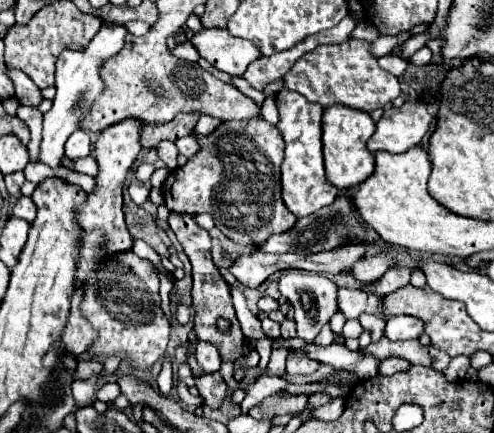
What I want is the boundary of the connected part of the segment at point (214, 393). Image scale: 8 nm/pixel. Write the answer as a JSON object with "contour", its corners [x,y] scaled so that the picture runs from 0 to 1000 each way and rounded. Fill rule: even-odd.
{"contour":[[[417,861],[413,871],[397,871],[397,894],[405,903],[409,931],[425,945],[445,945],[445,935],[462,912],[462,894],[445,871],[445,861],[429,861],[429,866]]]}

